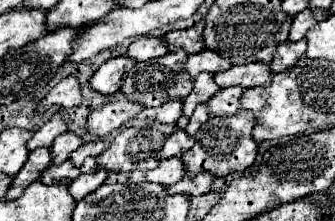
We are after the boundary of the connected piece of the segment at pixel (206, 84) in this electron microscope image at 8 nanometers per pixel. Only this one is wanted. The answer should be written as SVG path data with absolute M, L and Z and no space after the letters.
M202 72L198 74L198 78L194 80L194 88L192 92L184 98L184 106L182 106L182 118L190 118L190 114L194 112L196 104L206 104L216 92L220 90L220 86L212 80L212 74Z

